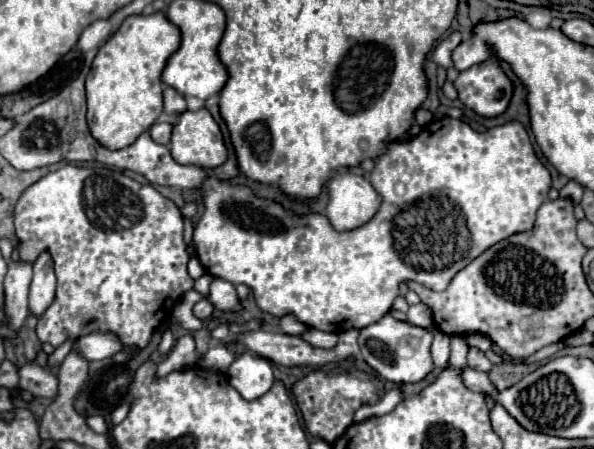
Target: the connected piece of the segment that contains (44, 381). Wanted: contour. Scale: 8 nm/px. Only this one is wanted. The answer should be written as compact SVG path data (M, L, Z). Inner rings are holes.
M26 362L22 368L18 368L20 376L20 388L42 398L56 398L58 396L58 378L52 374L52 370L42 368L34 362Z

